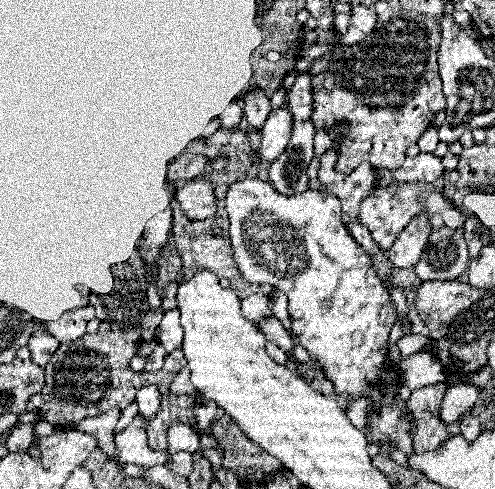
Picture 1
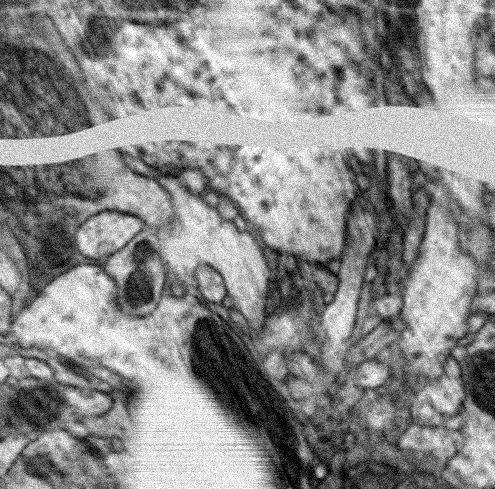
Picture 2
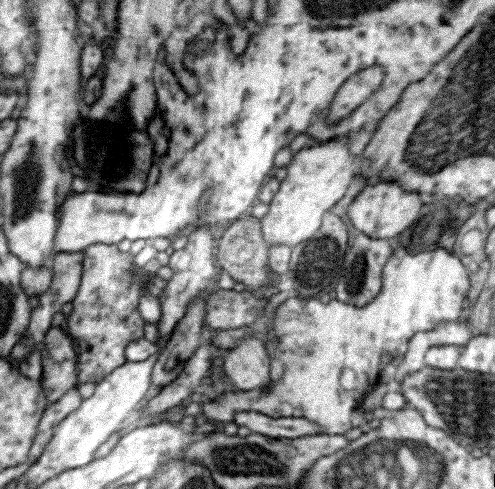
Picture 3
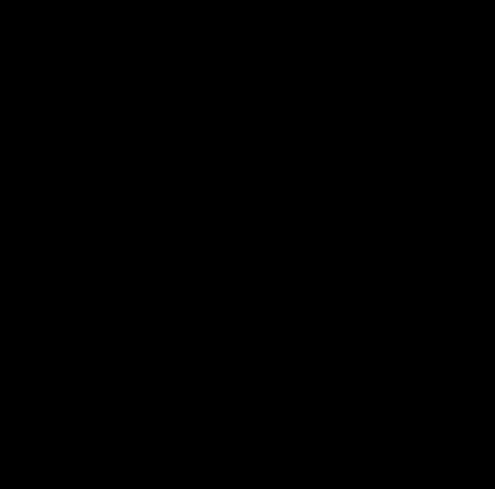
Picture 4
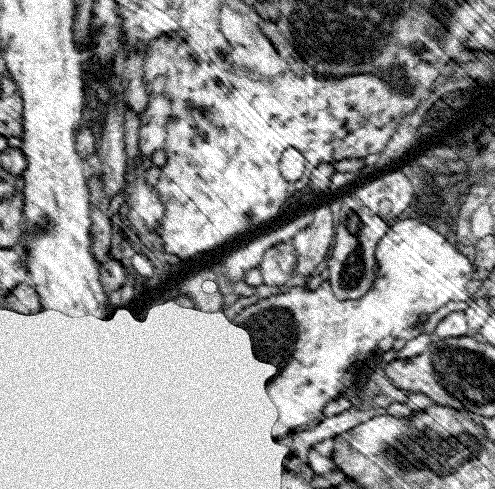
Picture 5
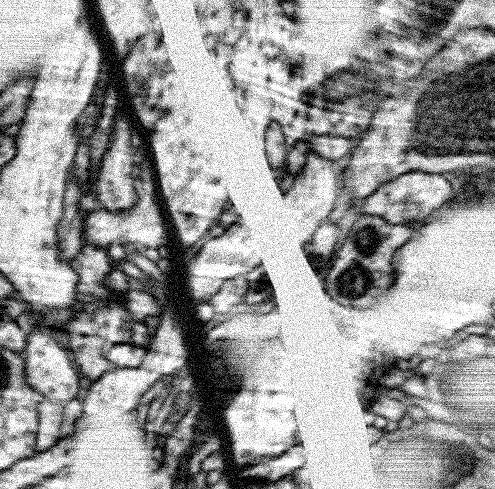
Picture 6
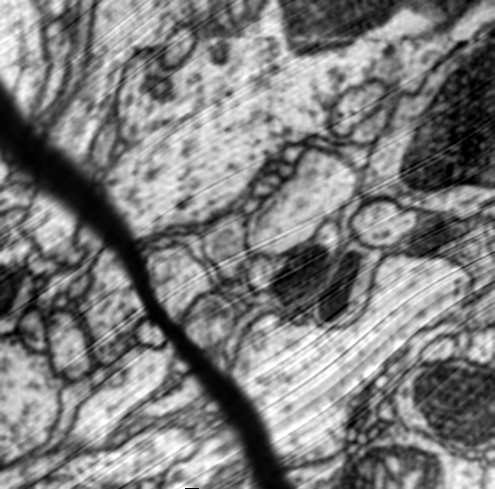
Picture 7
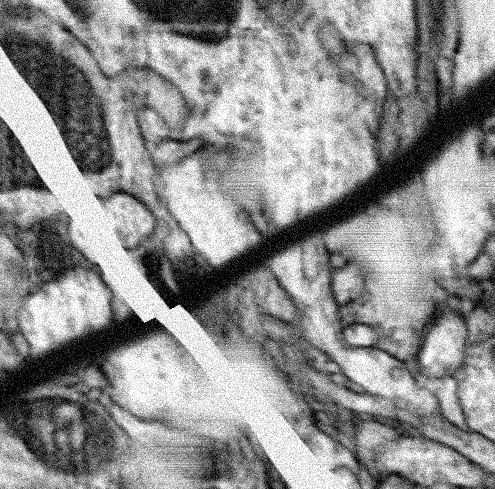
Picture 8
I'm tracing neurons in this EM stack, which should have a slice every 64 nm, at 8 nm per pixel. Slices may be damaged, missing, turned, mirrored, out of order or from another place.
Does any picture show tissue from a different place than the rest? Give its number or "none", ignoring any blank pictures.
1

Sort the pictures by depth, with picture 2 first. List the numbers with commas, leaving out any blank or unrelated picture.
2, 5, 6, 8, 7, 3

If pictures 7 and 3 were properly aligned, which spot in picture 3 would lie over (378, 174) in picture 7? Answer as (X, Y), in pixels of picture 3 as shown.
(373, 162)

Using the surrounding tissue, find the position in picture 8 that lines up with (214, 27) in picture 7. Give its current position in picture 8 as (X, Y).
(298, 19)

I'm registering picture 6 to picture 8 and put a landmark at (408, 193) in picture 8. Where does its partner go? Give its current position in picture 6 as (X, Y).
(71, 235)

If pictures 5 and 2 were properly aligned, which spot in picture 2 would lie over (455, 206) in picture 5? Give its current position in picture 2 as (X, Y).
(33, 258)

